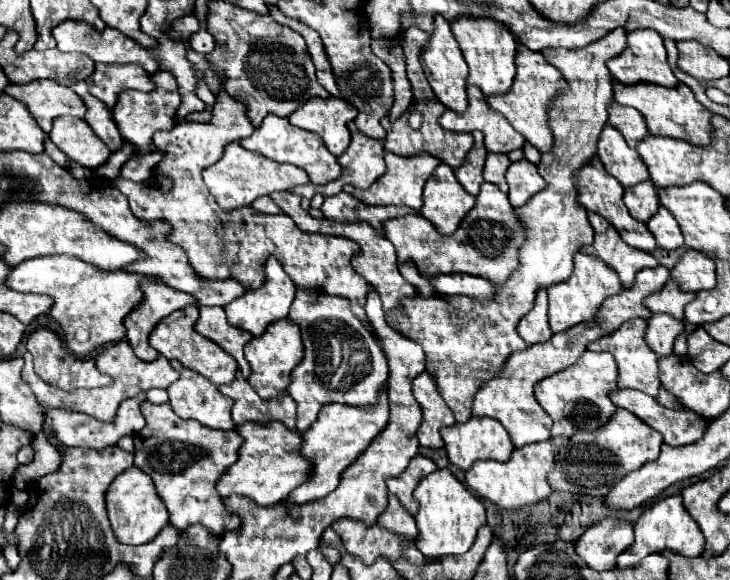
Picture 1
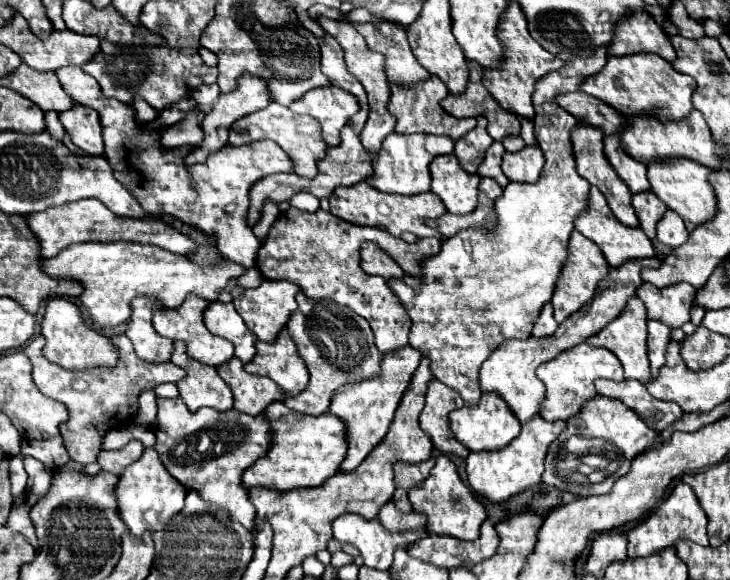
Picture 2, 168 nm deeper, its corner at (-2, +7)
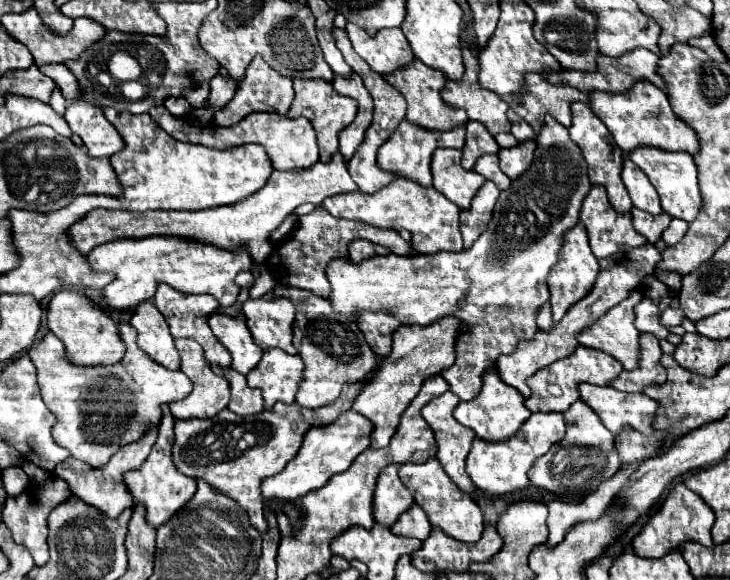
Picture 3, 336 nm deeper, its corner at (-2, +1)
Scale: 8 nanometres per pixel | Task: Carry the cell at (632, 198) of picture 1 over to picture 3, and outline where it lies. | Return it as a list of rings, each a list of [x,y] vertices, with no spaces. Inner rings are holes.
[[[636,207],[632,209],[632,223],[634,223],[636,231],[642,233],[648,239],[648,243],[652,243],[652,245],[660,239],[662,231],[670,225],[670,221],[672,221],[672,217],[668,217],[666,213],[660,213],[658,217],[654,217],[654,215],[644,213]]]

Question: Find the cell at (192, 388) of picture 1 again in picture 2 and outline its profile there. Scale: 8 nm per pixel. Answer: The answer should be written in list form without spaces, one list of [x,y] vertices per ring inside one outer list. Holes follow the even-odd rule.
[[[174,343],[172,363],[188,371],[188,377],[178,383],[178,391],[190,411],[196,411],[200,407],[214,407],[218,411],[232,409],[234,395],[230,387],[220,379],[214,367],[202,365],[188,357],[184,343]]]

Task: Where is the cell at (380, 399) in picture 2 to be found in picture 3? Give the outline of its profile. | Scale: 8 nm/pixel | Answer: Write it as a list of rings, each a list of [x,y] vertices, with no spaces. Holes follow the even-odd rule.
[[[444,317],[428,327],[420,325],[404,325],[396,329],[392,337],[392,351],[382,359],[376,373],[362,385],[362,391],[352,401],[352,411],[364,415],[374,423],[374,431],[370,435],[370,449],[382,449],[390,443],[394,435],[400,415],[410,405],[410,401],[418,395],[424,379],[440,373],[450,367],[454,361],[454,343],[464,325],[456,317]]]

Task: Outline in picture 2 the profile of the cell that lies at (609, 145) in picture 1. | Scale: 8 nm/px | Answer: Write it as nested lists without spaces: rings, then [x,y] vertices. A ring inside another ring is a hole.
[[[606,135],[604,139],[604,151],[608,161],[612,163],[612,167],[616,169],[618,177],[630,187],[632,193],[640,193],[640,191],[648,191],[648,179],[646,179],[646,167],[644,163],[632,159],[630,155],[624,153],[624,149],[620,147],[620,139],[616,135]]]

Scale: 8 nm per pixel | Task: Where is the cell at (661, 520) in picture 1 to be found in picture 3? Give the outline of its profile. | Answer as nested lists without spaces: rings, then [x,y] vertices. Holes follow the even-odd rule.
[[[678,483],[670,495],[666,497],[666,501],[662,503],[660,511],[644,525],[644,529],[634,537],[632,541],[632,549],[638,557],[644,559],[658,559],[664,557],[666,553],[670,553],[672,549],[676,549],[678,545],[686,543],[686,541],[696,541],[702,543],[704,547],[712,547],[712,537],[710,537],[710,529],[714,523],[714,513],[712,509],[704,503],[704,499],[700,499],[694,491],[690,491],[686,485]]]

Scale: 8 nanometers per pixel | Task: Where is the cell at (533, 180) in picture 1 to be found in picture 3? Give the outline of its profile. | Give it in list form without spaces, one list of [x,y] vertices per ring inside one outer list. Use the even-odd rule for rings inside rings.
[[[524,141],[524,143],[518,143],[512,149],[500,149],[498,157],[500,157],[502,171],[512,181],[516,181],[532,165],[534,149],[536,149],[536,141]]]

